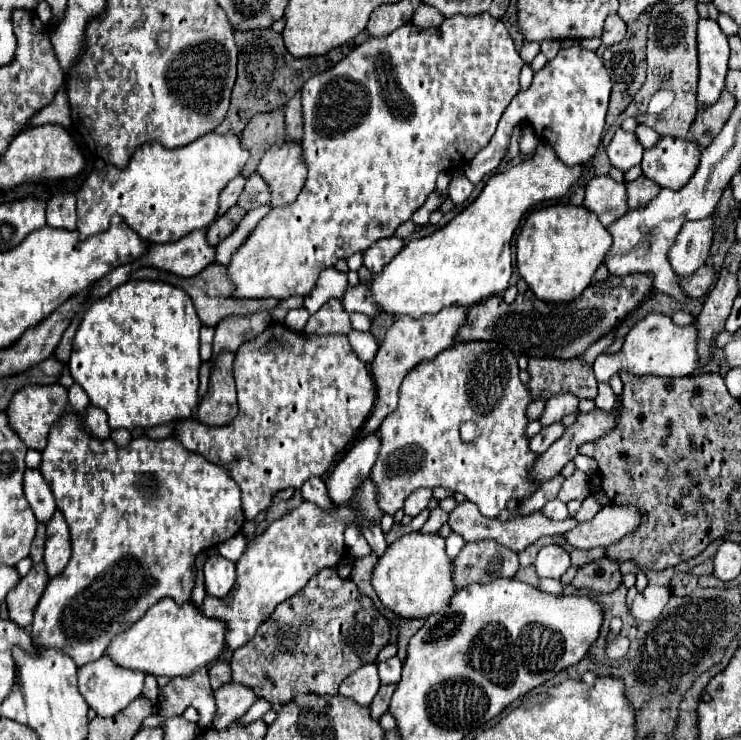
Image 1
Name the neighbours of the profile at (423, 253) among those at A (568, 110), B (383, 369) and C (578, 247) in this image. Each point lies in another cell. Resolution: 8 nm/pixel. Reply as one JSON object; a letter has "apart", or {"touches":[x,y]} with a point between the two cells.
{"A":{"touches":[557,155]},"B":{"touches":[431,314]},"C":{"touches":[525,215]}}

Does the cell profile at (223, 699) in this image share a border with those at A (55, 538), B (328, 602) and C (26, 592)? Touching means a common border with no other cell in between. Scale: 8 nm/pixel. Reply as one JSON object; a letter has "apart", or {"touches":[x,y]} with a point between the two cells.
{"A":"apart","B":{"touches":[246,687]},"C":"apart"}

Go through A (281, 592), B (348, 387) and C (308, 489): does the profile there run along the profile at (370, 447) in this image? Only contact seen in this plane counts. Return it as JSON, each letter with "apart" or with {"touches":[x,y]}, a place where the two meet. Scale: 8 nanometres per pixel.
{"A":{"touches":[342,505]},"B":{"touches":[350,444]},"C":{"touches":[326,492]}}

